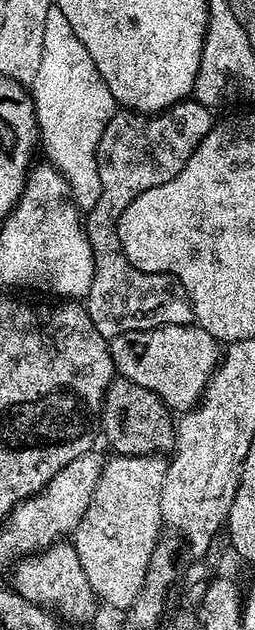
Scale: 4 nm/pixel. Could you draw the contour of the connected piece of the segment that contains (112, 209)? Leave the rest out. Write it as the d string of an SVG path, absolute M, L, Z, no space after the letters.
M181 100L158 114L141 114L137 110L119 108L109 120L109 124L105 124L105 132L101 132L101 140L95 153L97 172L101 176L101 196L97 204L93 204L93 208L85 214L87 239L95 257L93 284L87 293L85 305L89 320L93 320L93 328L97 328L97 332L101 332L105 339L115 338L121 332L152 330L158 326L190 326L195 322L195 313L183 285L171 274L150 274L133 268L133 264L129 264L129 260L119 248L119 237L115 229L121 212L125 212L125 208L129 208L129 204L137 200L141 192L157 188L161 184L169 184L169 180L173 180L173 176L177 176L177 172L185 168L189 156L193 156L201 140L205 140L205 136L211 131L211 116L213 110L196 100Z

